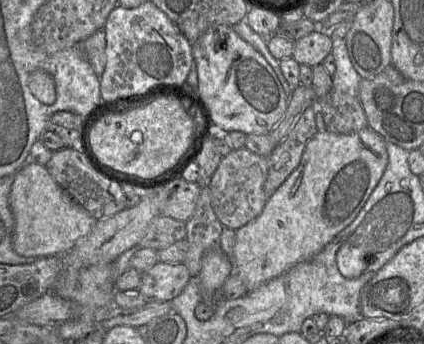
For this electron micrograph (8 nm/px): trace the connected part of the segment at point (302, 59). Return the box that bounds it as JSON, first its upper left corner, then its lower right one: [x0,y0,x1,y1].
[292,28,332,67]

